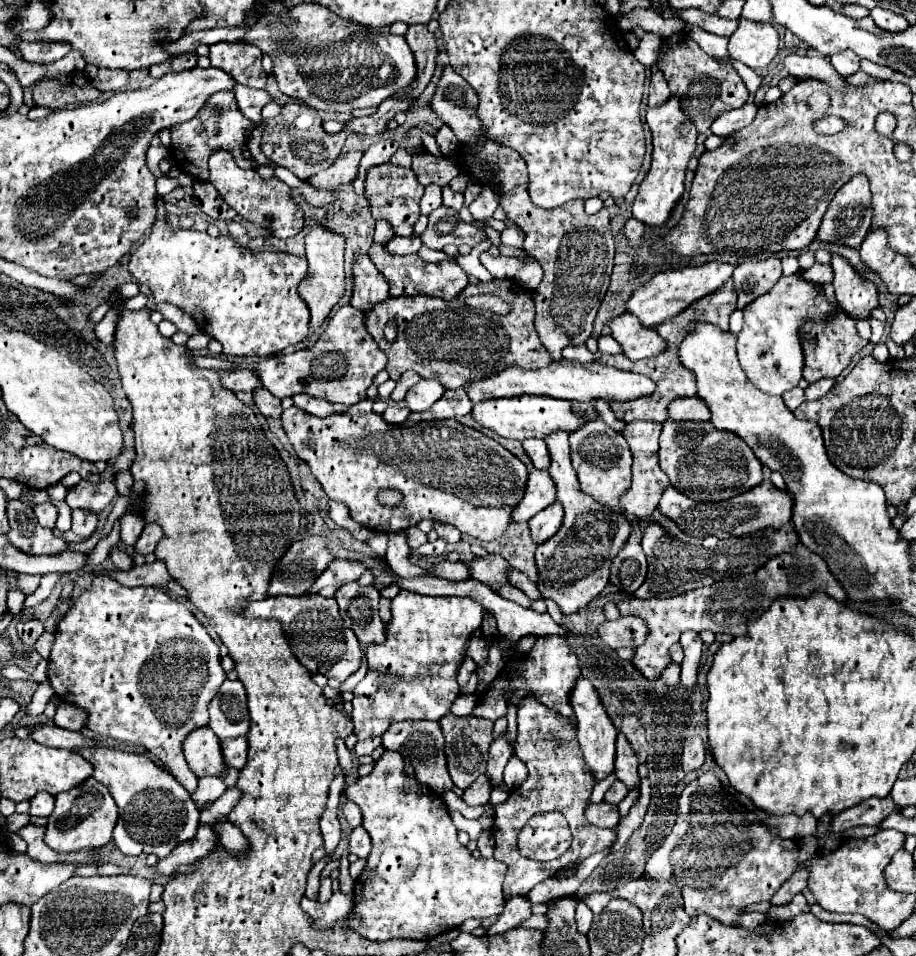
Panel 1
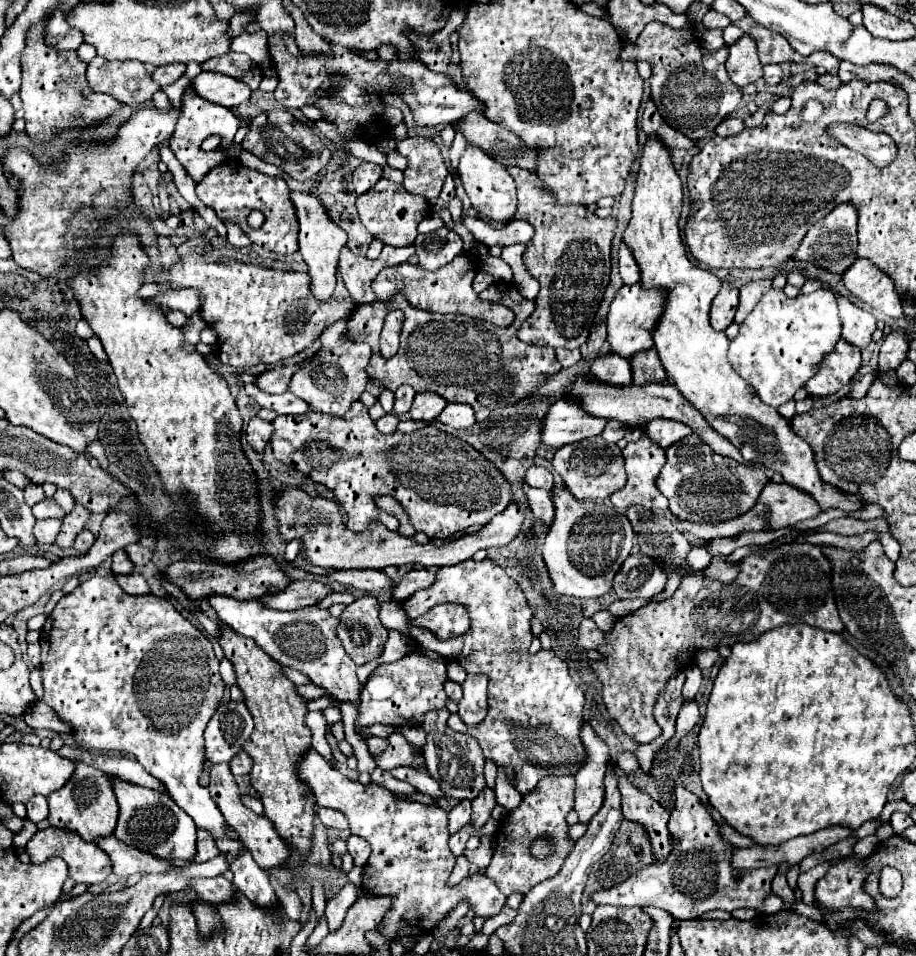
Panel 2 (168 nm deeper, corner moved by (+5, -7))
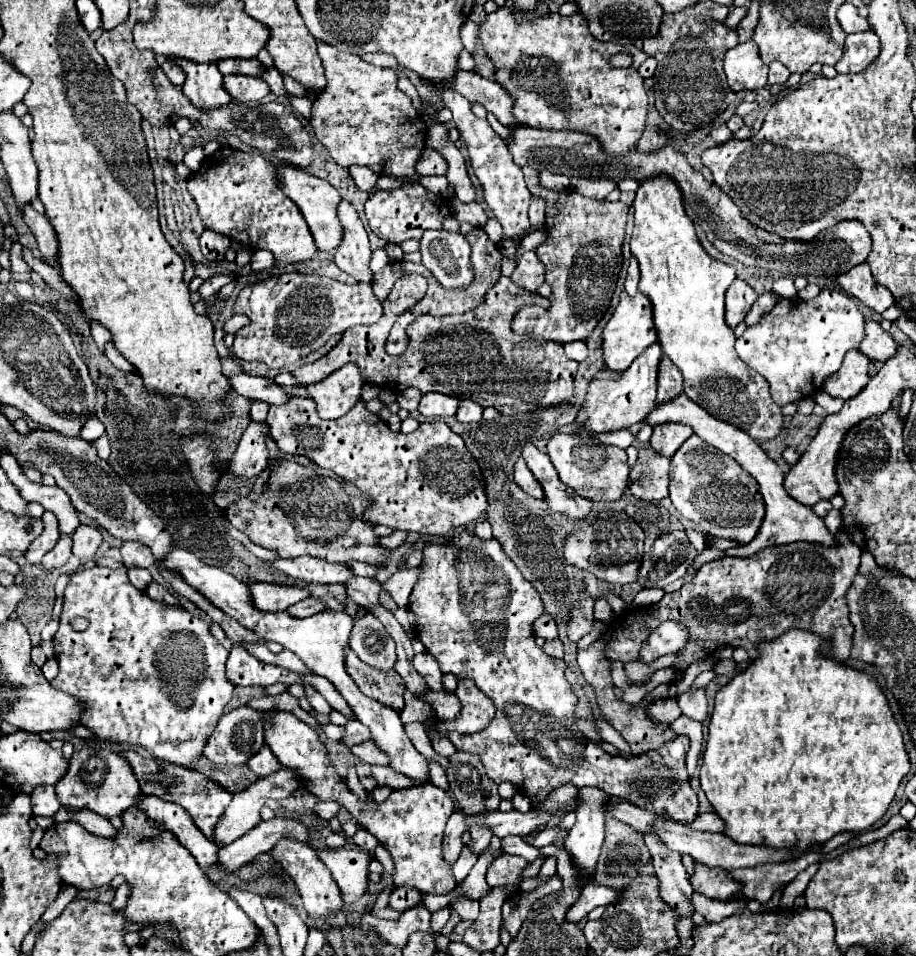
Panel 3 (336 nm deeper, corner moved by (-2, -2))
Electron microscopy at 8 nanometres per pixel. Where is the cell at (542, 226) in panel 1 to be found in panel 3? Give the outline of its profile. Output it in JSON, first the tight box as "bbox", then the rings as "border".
{"bbox":[512,169,628,343],"border":[[[522,169],[528,189],[532,195],[542,197],[546,205],[546,233],[548,239],[546,243],[536,247],[538,259],[546,267],[546,283],[552,287],[550,295],[550,307],[543,309],[536,305],[524,306],[516,314],[516,319],[512,323],[514,333],[518,335],[536,335],[542,339],[552,339],[558,343],[568,343],[576,339],[586,339],[598,321],[604,317],[610,299],[616,289],[616,279],[622,267],[622,241],[624,241],[624,231],[626,231],[626,219],[628,219],[628,205],[616,201],[594,201],[578,195],[576,191],[550,191],[540,185],[540,171],[536,169]]]}

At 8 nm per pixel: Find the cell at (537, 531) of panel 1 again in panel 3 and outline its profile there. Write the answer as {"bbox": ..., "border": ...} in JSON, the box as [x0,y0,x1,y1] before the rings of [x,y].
{"bbox":[514,459,544,497],"border":[[[520,459],[520,461],[516,463],[516,467],[514,467],[514,479],[516,479],[516,483],[518,483],[528,495],[532,495],[532,497],[544,497],[542,485],[536,481],[536,477],[532,475],[532,471],[526,467],[526,461],[524,461],[524,459]]]}

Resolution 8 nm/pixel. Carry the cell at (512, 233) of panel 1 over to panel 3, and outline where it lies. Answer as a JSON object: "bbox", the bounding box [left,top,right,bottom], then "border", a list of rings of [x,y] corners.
{"bbox":[530,197,544,229],"border":[[[534,197],[530,203],[530,225],[534,229],[544,227],[544,199],[540,197]]]}

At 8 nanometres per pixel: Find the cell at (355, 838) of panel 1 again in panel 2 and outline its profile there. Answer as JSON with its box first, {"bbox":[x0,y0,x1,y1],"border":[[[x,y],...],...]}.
{"bbox":[347,836,371,866],"border":[[[349,836],[347,838],[347,850],[349,854],[353,856],[355,860],[355,866],[365,866],[367,864],[367,858],[371,854],[371,846],[367,844],[365,838],[359,838],[359,836]]]}

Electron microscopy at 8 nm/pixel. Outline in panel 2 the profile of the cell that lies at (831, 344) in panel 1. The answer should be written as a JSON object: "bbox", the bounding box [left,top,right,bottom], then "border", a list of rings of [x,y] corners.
{"bbox":[805,338,861,398],"border":[[[841,338],[837,342],[835,352],[825,358],[819,372],[811,378],[811,382],[805,384],[805,390],[815,398],[837,394],[843,386],[849,384],[849,380],[857,374],[859,368],[861,368],[861,350],[855,350],[855,346],[843,342]]]}

